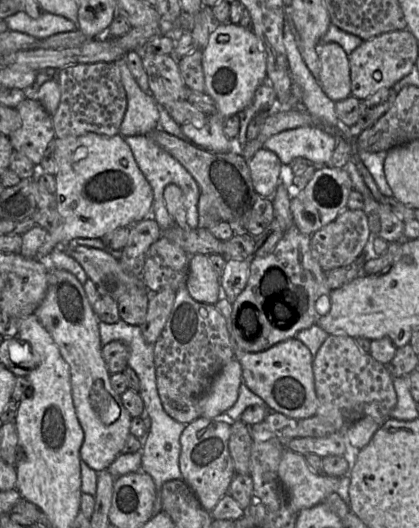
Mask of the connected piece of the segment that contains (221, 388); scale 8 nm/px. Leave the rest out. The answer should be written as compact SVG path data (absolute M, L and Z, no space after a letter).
M234 357L222 368L200 399L201 416L216 419L225 414L236 403L242 383L242 366Z

